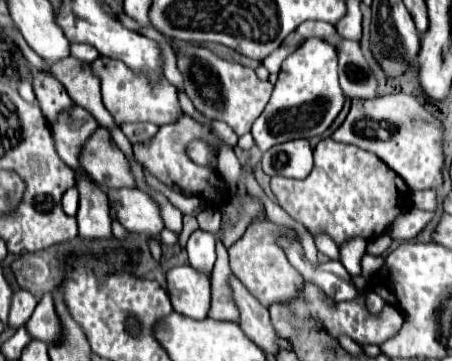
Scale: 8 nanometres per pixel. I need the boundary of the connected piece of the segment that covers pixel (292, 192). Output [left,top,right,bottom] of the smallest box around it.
[271,137,409,245]

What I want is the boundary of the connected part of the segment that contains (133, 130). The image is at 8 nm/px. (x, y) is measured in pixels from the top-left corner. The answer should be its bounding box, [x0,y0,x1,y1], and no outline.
[121,123,157,143]

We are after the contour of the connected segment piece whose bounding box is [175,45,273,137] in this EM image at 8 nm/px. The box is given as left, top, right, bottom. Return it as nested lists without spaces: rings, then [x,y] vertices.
[[[175,45],[175,55],[177,69],[183,75],[185,93],[193,101],[195,109],[211,121],[227,123],[237,133],[237,137],[249,133],[253,121],[263,113],[267,105],[273,85],[269,81],[259,81],[253,69],[235,61],[225,61],[199,45]]]

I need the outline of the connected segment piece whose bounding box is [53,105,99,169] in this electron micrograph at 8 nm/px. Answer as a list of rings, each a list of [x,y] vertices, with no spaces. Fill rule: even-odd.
[[[73,105],[65,117],[57,117],[57,125],[53,125],[53,143],[57,145],[57,155],[71,167],[79,167],[79,151],[81,145],[91,137],[97,129],[95,117],[83,107]]]

